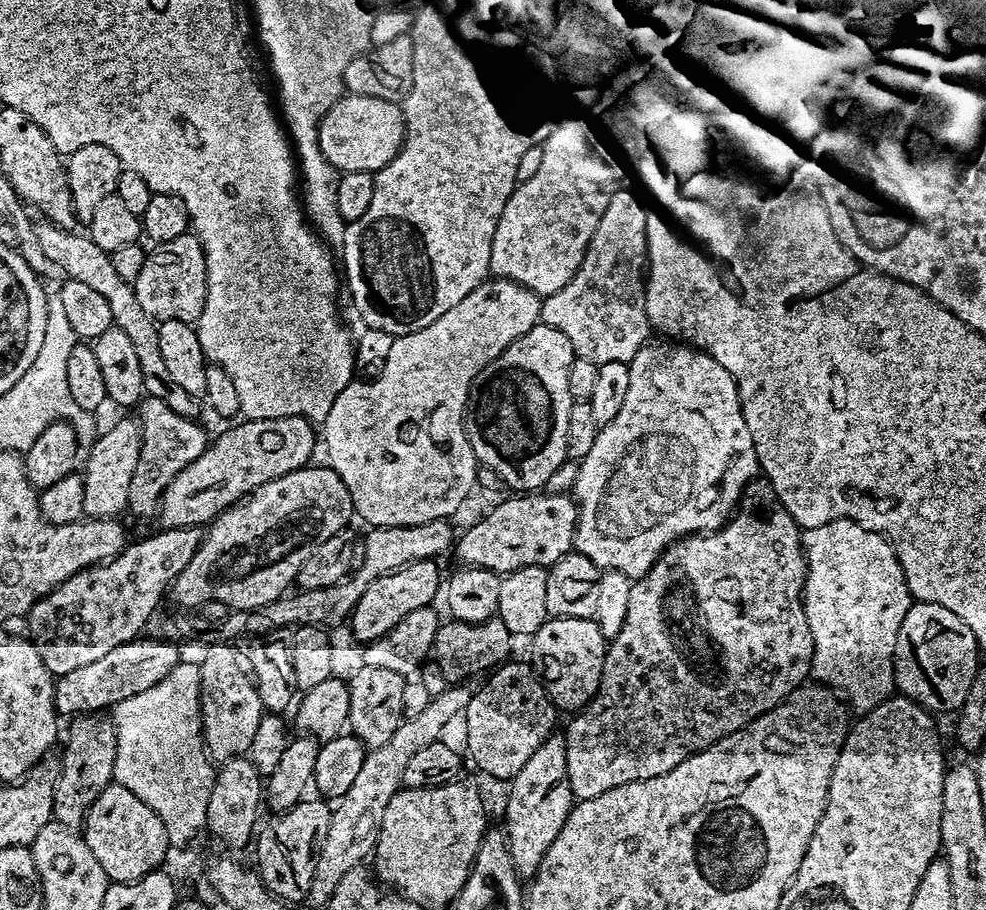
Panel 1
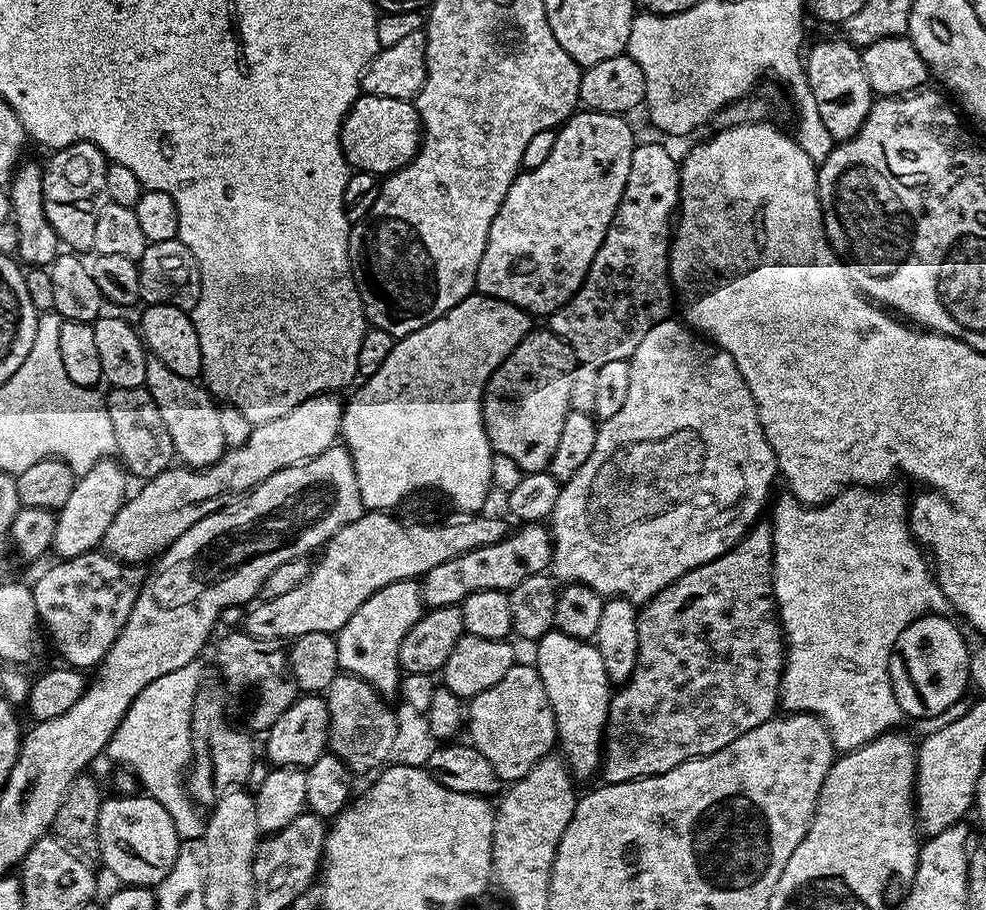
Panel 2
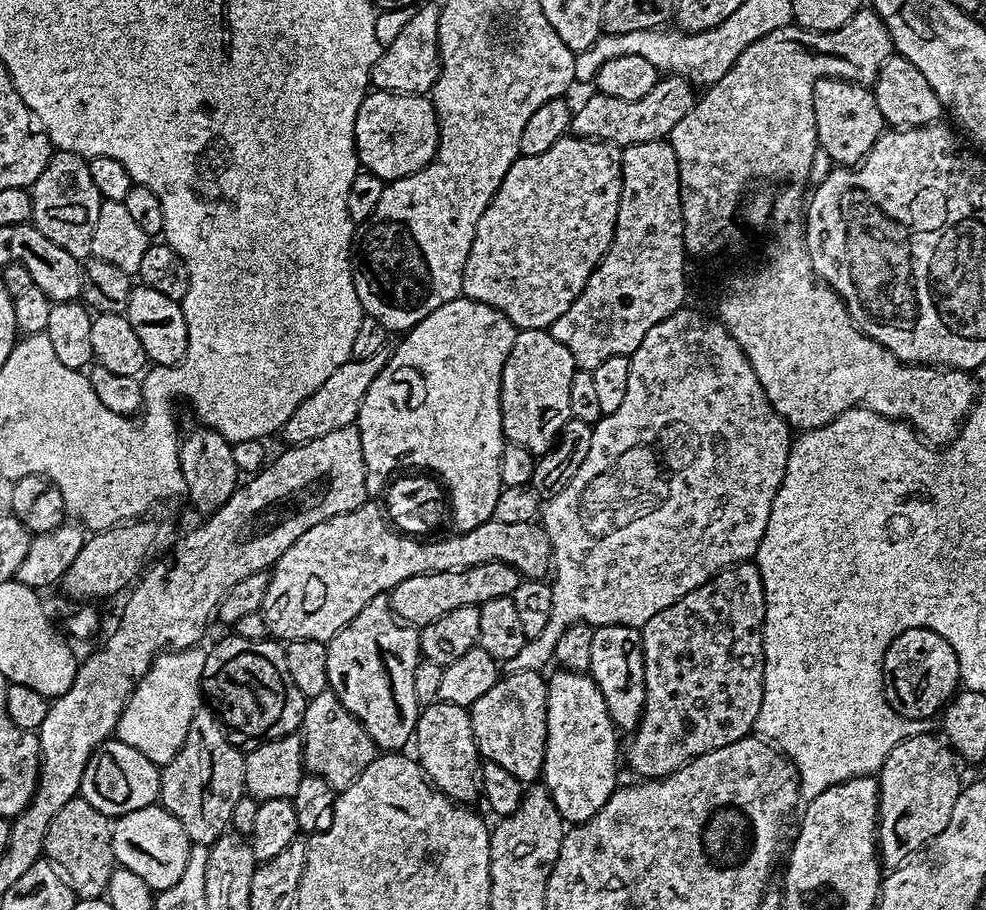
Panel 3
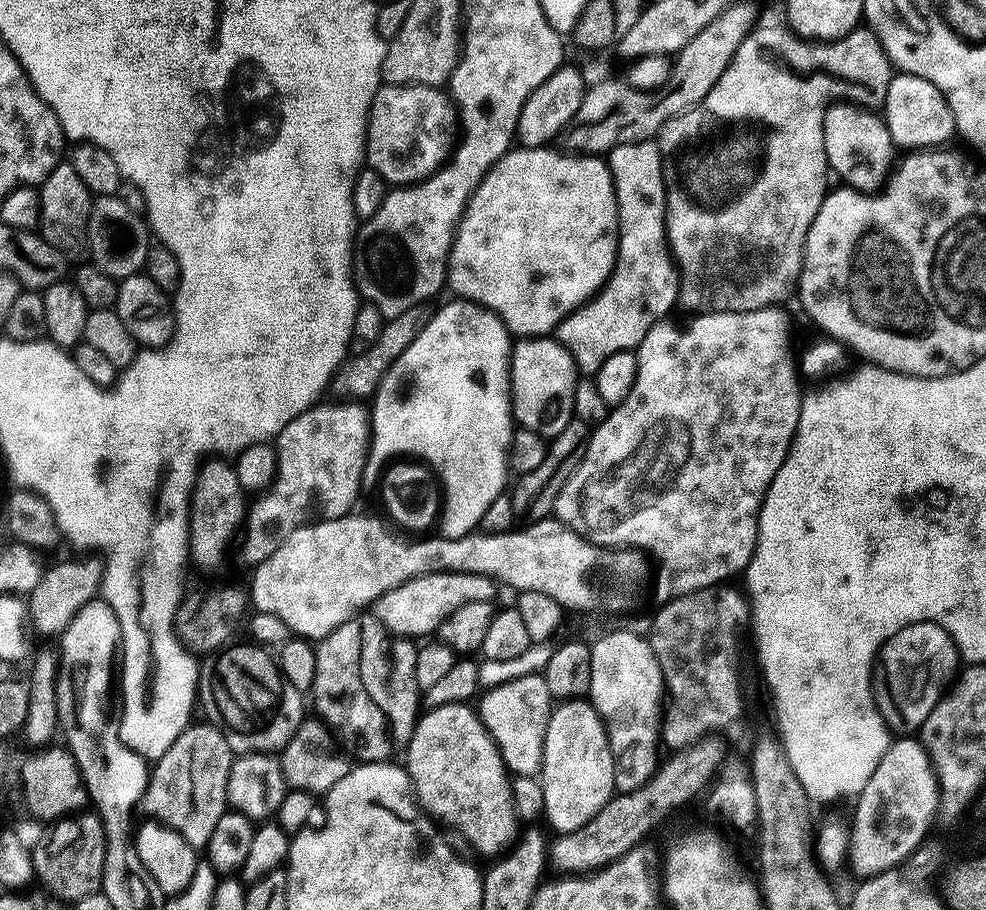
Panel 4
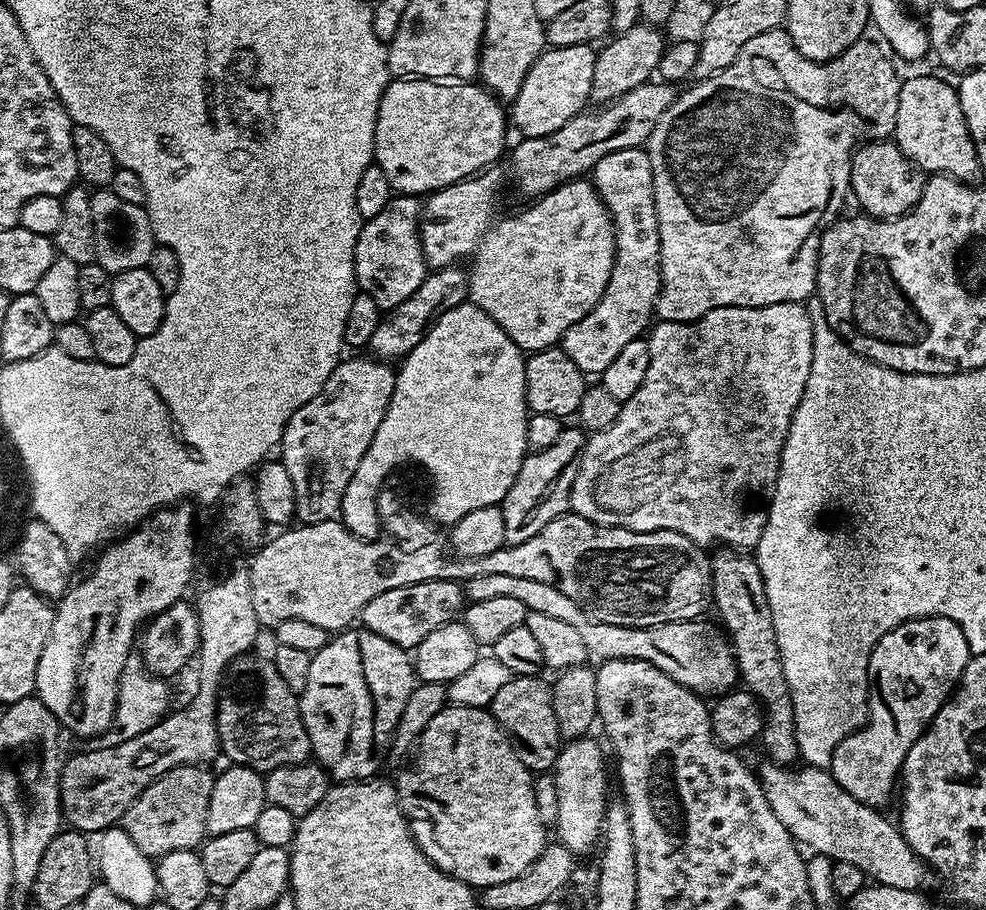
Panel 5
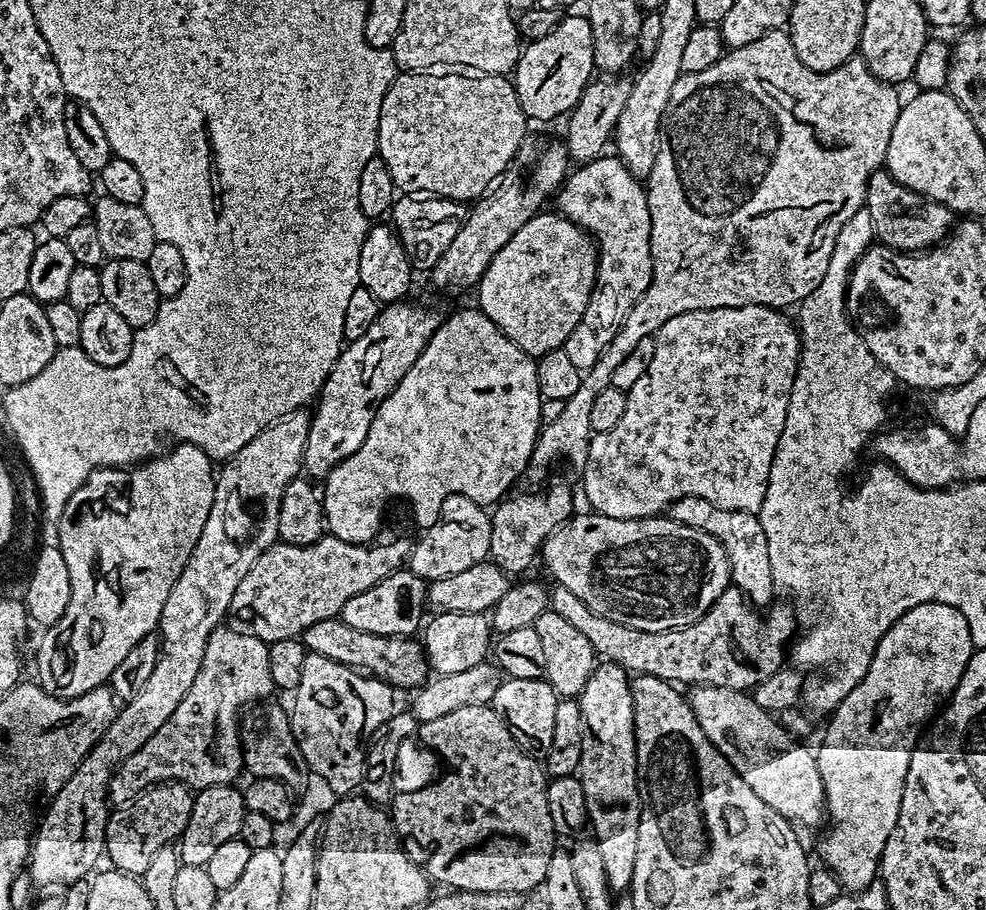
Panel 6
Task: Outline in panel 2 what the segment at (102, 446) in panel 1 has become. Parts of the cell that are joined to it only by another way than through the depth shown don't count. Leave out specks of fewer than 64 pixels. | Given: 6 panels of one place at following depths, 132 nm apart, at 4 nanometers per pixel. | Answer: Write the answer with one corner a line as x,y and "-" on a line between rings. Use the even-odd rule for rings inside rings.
119,459
99,460
90,470
79,473
74,490
70,490
70,498
66,506
58,509
56,529
51,551
62,560
69,560
78,554
99,549
104,542
104,535
114,522
114,514
124,505
129,495
129,473

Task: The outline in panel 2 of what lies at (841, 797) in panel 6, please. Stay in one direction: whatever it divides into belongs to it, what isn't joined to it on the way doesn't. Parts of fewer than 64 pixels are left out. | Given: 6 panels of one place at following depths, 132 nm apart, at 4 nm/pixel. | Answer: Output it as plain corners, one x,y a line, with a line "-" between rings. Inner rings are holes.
929,614
918,618
914,622
910,622
910,626
906,626
906,630
902,630
902,634
898,634
898,642
894,642
892,647
892,657
888,663
888,673
892,679
892,693
894,698
898,698
898,706
904,712
905,717
917,716
920,720
928,720
931,716
940,716
947,708
952,708
964,696
964,691
969,691
970,681
968,679
968,640
966,636
960,633
960,628
952,620
947,620
949,617
944,614

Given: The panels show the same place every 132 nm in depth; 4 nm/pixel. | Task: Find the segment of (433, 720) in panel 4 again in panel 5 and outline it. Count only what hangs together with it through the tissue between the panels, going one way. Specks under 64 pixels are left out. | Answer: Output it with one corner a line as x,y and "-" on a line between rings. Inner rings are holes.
446,706
437,716
430,719
429,725
420,733
416,761
412,768
408,768
397,780
394,780
396,789
396,799
400,809
404,811
404,816
408,819
412,829
412,836
416,840
417,846
426,854
426,858
436,868
440,868
446,875
454,880
460,880
473,890
498,886
498,882
510,882
510,878
518,878
534,858
538,858
544,853
550,836
546,833
546,825
542,818
538,818
538,808
534,806
534,792
532,790
533,773
528,771
527,766
520,761
518,754
512,748
512,741
505,736
500,729
500,723
493,718
491,711
483,708
465,708
457,706

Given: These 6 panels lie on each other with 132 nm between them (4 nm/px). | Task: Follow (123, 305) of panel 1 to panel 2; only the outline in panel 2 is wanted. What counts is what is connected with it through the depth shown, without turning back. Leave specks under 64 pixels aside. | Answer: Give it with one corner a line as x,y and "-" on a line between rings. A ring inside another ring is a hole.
149,355
144,387
150,398
154,398
158,414
162,414
162,422
166,422
166,430
170,430
170,438
174,442
174,450
181,465
208,468
224,457
226,449
218,419
221,405
203,383
182,378
182,374
174,374
174,370
168,369
163,362
158,362
156,356

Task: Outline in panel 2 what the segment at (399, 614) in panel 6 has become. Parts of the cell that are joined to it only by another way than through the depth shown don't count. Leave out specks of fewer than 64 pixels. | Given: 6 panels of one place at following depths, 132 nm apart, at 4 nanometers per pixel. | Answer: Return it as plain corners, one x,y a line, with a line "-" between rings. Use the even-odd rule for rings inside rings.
543,523
524,524
517,528
520,528
517,532
515,529
511,534
505,536
504,539
494,542
490,546
482,546
478,550
470,550
450,562
442,562
442,566
434,566
434,570
430,570
420,580
420,593
424,595
425,605
429,609
445,608
451,604
459,606
464,603
467,596
474,594
478,590
508,592
514,586
518,586
518,582
522,582
522,578
530,578
530,574
547,573
552,562
551,531

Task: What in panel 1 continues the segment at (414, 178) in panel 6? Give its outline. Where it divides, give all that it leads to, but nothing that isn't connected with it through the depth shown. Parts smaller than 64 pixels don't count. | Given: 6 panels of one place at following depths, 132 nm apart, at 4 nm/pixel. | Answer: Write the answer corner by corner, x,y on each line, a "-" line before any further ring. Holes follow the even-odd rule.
356,96
345,100
328,121
326,148
345,173
380,174
404,159
409,135
408,113
403,103

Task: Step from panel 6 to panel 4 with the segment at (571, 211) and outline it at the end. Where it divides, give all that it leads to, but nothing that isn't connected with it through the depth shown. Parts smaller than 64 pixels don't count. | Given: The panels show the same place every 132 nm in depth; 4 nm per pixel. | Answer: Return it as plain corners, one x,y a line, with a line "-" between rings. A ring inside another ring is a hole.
650,139
614,146
607,153
606,163
612,172
616,213
620,219
616,264
599,292
564,317
554,333
584,374
595,374
610,354
639,348
652,327
661,323
672,307
677,307
680,295
680,274
668,247
664,221
668,212
668,195
664,193
666,162
660,157
659,143

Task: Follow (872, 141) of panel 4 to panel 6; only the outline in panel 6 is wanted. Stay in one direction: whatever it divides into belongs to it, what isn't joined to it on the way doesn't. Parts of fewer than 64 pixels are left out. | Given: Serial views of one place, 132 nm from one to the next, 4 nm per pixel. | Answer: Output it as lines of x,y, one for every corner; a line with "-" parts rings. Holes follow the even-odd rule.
887,170
870,174
863,208
870,214
876,240
883,247
893,248
895,252
915,254
935,248
951,236
954,227
954,214
946,205
928,200
902,186

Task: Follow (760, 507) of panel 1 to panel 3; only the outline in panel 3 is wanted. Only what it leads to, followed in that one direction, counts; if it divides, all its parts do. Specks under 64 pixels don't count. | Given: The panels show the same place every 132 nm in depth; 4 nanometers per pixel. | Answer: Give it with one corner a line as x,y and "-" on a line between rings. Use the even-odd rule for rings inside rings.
745,562
724,568
702,586
690,590
682,598
678,598
666,610
658,610
650,622
640,629
640,645
644,651
644,712
640,722
631,733
632,741
628,744
628,764
640,778
663,778
670,772
676,772
694,758
706,754
710,750
718,750
722,746
730,746
730,742
738,742
743,736
755,729
758,710
762,710
762,694
764,693
764,615
766,614
766,598
760,570
755,563

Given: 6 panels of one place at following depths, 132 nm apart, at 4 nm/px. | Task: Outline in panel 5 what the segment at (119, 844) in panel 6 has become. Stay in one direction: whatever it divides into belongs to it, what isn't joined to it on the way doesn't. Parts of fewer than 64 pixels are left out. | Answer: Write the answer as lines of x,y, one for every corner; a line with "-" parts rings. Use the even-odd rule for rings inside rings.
183,764
162,774
126,810
122,827
130,834
130,842
142,850
142,854
159,858
174,850
196,850
204,844
206,810
210,802
213,773
195,764

